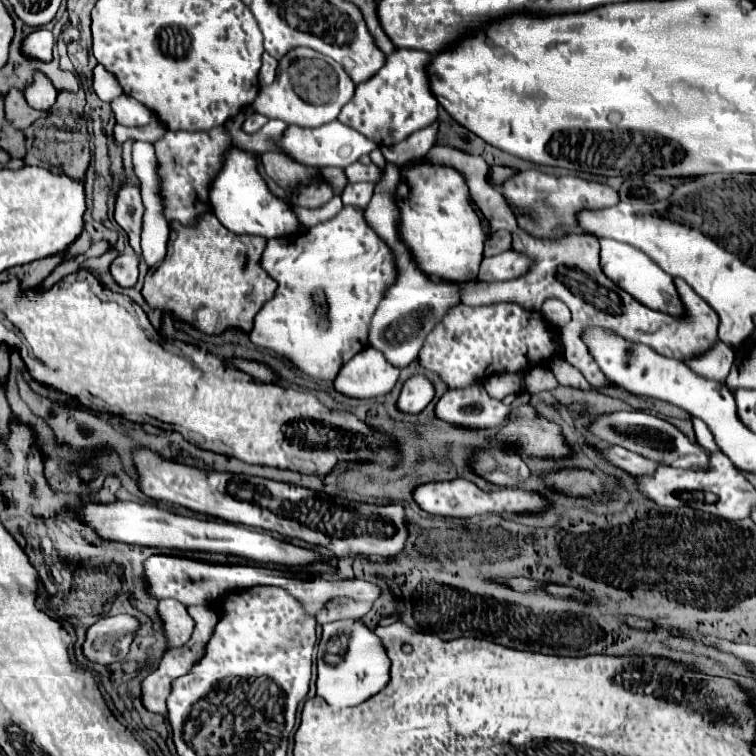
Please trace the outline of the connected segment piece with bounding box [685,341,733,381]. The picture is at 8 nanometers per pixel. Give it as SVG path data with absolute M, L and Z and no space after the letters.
M717 343L713 349L709 349L707 353L703 353L701 357L689 359L685 361L695 373L707 377L707 379L717 379L717 381L725 381L725 377L729 375L731 363L733 363L733 351L725 345L725 343Z

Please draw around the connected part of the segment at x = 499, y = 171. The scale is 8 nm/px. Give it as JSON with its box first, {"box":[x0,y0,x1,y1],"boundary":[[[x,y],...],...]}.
{"box":[489,165,517,185],"boundary":[[[493,165],[493,167],[489,169],[489,175],[491,175],[493,185],[501,185],[501,181],[505,181],[507,177],[511,177],[513,173],[517,173],[517,171],[511,169],[511,167],[499,167],[499,165]]]}

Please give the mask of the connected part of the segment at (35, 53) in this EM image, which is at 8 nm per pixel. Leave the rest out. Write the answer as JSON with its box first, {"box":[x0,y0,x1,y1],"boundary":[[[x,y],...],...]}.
{"box":[21,29,53,61],"boundary":[[[35,29],[21,41],[21,53],[29,59],[39,61],[51,61],[51,49],[53,49],[53,33],[47,29]]]}

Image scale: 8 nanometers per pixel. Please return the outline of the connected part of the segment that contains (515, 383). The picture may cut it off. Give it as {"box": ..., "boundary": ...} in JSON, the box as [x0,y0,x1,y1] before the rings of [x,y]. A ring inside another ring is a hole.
{"box":[483,375,523,401],"boundary":[[[493,375],[493,377],[487,377],[483,383],[485,383],[483,387],[489,393],[489,397],[501,401],[511,391],[519,391],[521,389],[523,377],[521,375]]]}

